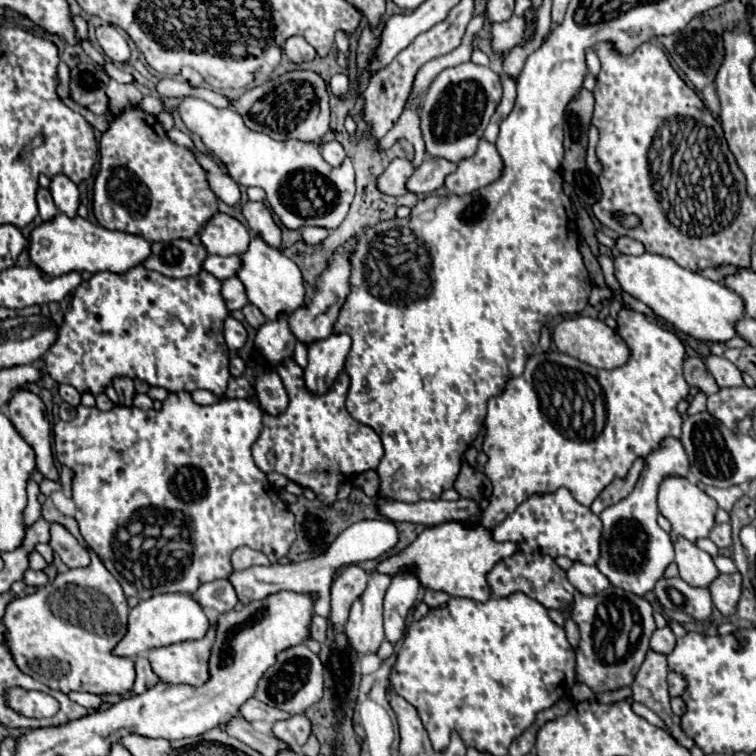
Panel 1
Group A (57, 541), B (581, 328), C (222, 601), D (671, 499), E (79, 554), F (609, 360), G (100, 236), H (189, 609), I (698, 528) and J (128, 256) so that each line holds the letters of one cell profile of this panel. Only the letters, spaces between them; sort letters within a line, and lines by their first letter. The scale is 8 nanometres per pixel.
A E
B F
C
D I
G J
H

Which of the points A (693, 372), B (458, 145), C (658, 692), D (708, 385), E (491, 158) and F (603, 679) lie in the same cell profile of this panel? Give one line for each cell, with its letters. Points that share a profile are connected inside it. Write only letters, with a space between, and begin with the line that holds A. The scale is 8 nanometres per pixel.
A D
B
C
E
F

